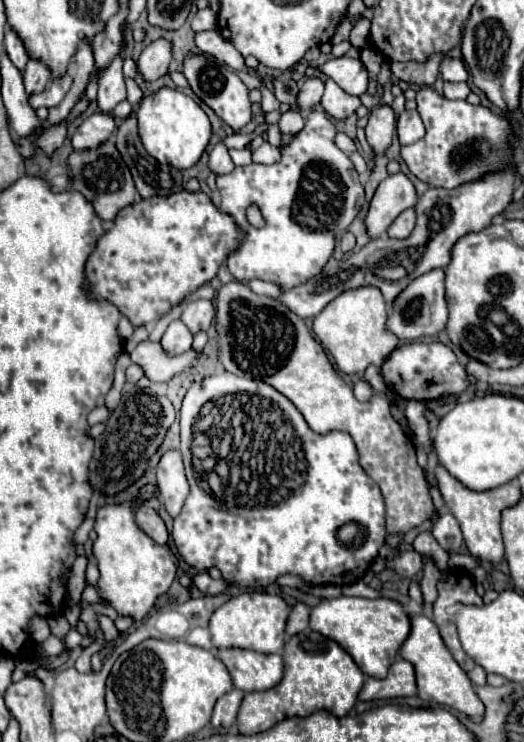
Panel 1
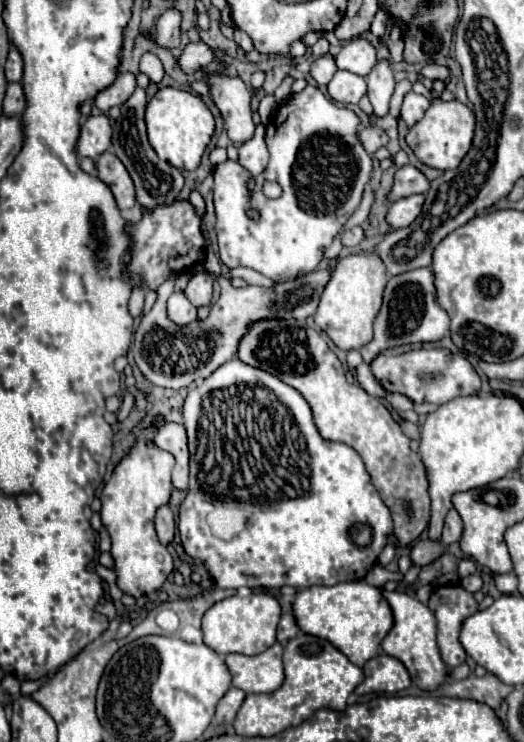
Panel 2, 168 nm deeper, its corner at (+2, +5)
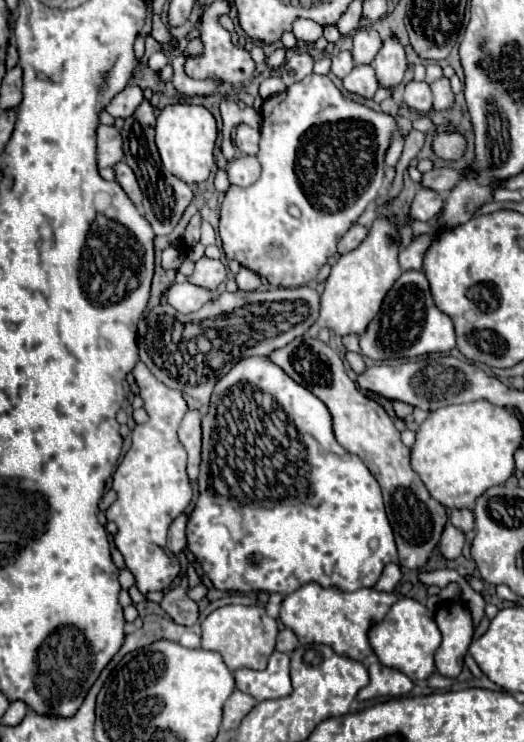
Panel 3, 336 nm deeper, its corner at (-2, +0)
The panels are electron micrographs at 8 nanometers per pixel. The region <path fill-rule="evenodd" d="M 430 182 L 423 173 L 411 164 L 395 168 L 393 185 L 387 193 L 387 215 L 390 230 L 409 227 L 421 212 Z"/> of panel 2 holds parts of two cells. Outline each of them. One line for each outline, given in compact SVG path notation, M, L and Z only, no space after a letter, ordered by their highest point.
M411 164L395 168L393 185L387 193L387 204L413 195L425 194L430 189L430 182L423 173Z
M424 194L404 197L399 201L389 204L385 219L390 230L409 227L421 212L425 197Z

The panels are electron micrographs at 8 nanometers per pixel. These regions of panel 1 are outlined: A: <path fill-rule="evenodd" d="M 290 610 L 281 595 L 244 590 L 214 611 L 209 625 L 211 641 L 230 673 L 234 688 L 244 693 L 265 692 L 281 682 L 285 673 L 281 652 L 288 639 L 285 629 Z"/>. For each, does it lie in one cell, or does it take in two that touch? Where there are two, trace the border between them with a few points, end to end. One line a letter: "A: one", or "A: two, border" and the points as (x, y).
A: two, border (217, 649), (242, 647), (264, 653), (280, 652)

